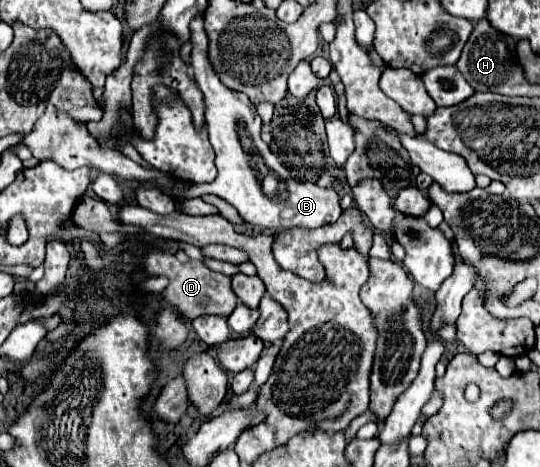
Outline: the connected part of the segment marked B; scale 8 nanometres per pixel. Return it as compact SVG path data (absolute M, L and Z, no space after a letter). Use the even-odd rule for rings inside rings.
M195 17L191 21L191 67L195 73L197 85L201 83L201 91L205 95L205 121L207 121L207 131L209 131L209 141L217 153L217 169L219 177L213 183L205 185L193 185L193 183L183 183L187 189L191 189L191 199L201 197L205 193L217 195L231 203L239 215L259 227L259 229L271 229L271 231L289 231L293 227L303 227L303 229L317 229L327 223L335 223L341 215L339 207L339 197L335 189L327 187L321 189L315 183L303 183L291 177L287 167L269 151L269 147L261 141L261 117L255 111L255 105L249 101L247 95L233 91L225 87L215 73L215 69L209 63L209 43L207 43L207 33L203 27L203 17ZM247 135L251 139L251 147L245 147L241 137ZM253 157L259 157L261 163L267 167L271 175L275 175L281 183L281 193L277 197L267 197L263 193L263 177L265 173L259 169L257 161Z

